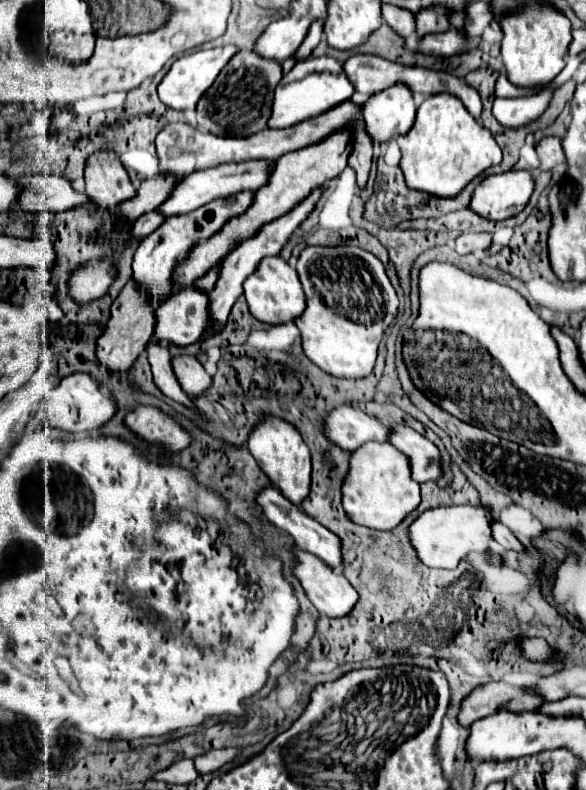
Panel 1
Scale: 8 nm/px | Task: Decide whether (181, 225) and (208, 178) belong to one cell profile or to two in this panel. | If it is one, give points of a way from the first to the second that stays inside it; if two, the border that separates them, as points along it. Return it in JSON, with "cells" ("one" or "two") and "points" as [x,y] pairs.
{"cells":"two","points":[[164,218],[190,213],[215,199],[231,197],[235,193],[255,192]]}

